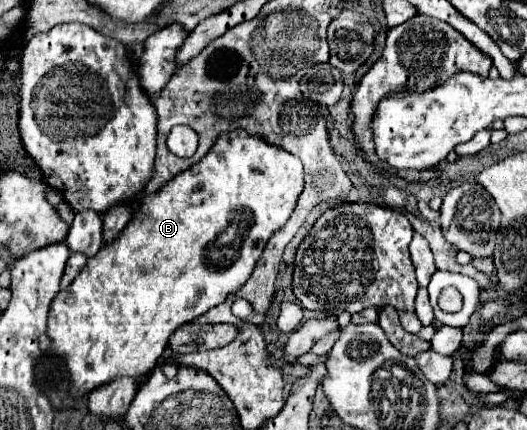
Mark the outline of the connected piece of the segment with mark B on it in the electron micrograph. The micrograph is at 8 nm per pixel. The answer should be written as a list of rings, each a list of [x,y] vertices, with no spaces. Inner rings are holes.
[[[235,131],[235,133],[223,133],[217,139],[217,143],[211,147],[211,151],[199,163],[195,163],[191,169],[185,169],[183,173],[179,173],[177,177],[167,181],[167,185],[163,189],[159,189],[159,193],[145,195],[139,201],[137,211],[133,213],[133,217],[127,223],[127,227],[123,229],[123,233],[115,241],[105,243],[99,249],[99,253],[87,261],[87,265],[73,279],[73,283],[69,287],[61,289],[51,303],[47,335],[53,339],[53,345],[51,345],[49,351],[57,353],[65,359],[67,369],[71,373],[71,395],[87,393],[87,391],[91,391],[91,389],[107,383],[107,381],[113,381],[117,377],[123,377],[123,375],[135,377],[135,379],[141,379],[143,375],[147,375],[155,367],[163,349],[167,347],[169,337],[181,325],[193,321],[195,317],[207,313],[211,307],[223,303],[231,293],[235,293],[247,281],[247,277],[251,277],[257,261],[261,259],[261,253],[263,253],[267,241],[273,237],[275,231],[279,231],[289,221],[289,215],[295,207],[295,201],[301,193],[301,189],[303,189],[303,165],[297,157],[293,157],[291,153],[287,153],[279,147],[269,145],[259,135],[247,135],[245,131]]]

